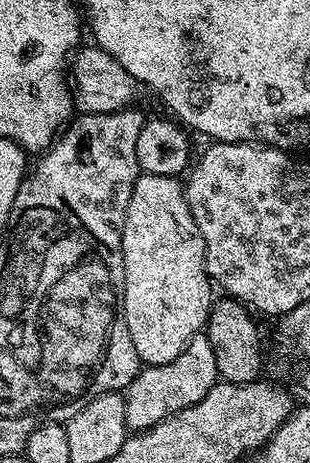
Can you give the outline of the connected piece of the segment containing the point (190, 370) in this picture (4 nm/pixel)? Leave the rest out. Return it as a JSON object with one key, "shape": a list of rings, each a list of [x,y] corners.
{"shape":[[[207,333],[195,334],[188,341],[188,346],[170,364],[144,366],[136,379],[126,387],[124,407],[126,408],[126,424],[129,431],[143,432],[157,426],[169,414],[176,414],[188,406],[198,404],[210,392],[210,388],[218,381],[214,348],[210,344]]]}

